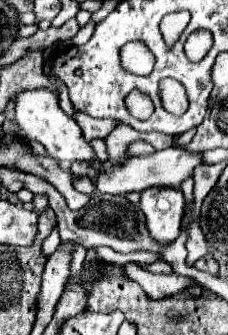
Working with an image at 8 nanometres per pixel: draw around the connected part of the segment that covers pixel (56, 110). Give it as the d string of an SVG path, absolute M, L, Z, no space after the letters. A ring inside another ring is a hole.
M30 89L22 91L16 97L16 121L26 139L38 141L46 147L48 155L58 163L74 163L74 161L94 161L94 149L88 141L84 141L82 131L74 119L70 119L58 103L58 93L50 89Z

